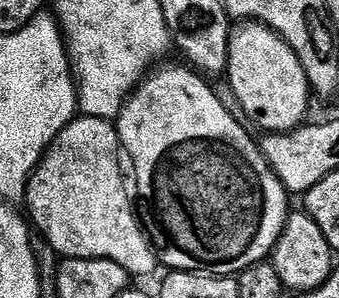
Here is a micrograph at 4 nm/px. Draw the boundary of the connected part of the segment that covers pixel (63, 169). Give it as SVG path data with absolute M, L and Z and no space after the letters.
M91 115L75 117L54 138L53 145L30 175L24 206L30 210L28 219L37 234L46 239L58 256L107 259L116 261L131 277L150 275L159 270L160 264L140 222L127 176L126 179L122 176L118 155L118 129L111 120Z

